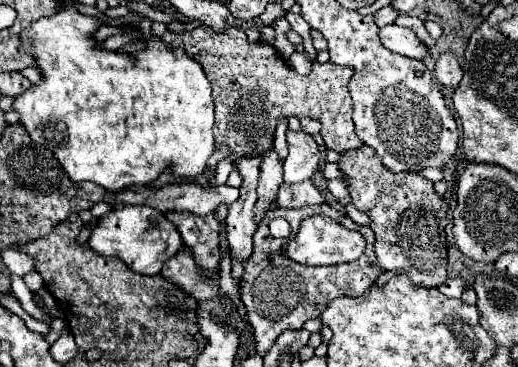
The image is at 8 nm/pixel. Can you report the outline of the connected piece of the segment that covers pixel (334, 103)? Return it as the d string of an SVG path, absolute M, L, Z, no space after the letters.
M198 26L186 32L166 32L162 36L162 40L168 44L168 48L176 50L182 48L192 60L196 60L204 72L206 78L212 84L212 98L214 98L214 112L216 112L216 122L214 122L214 142L216 148L218 146L226 146L230 150L228 154L228 162L236 164L238 160L246 158L246 156L266 156L272 148L274 148L274 132L276 126L282 118L314 118L320 121L322 125L321 135L325 142L326 148L334 150L334 152L348 152L348 150L356 150L362 146L362 140L356 136L354 132L354 122L352 122L352 102L348 96L348 80L352 76L350 68L342 68L336 66L332 62L314 62L312 70L308 76L300 76L298 72L294 72L294 68L280 56L280 52L266 44L266 42L250 42L244 34L242 28L228 28L220 34L216 32L208 32L208 28Z

